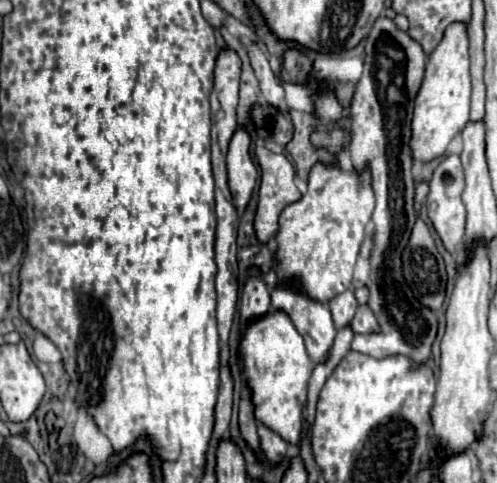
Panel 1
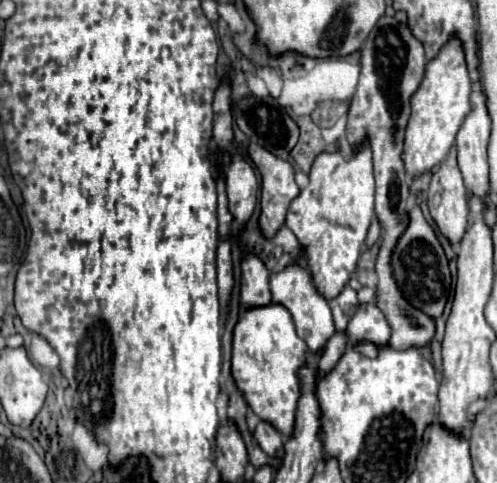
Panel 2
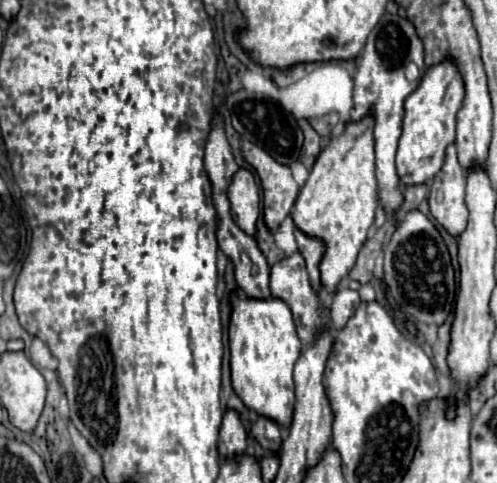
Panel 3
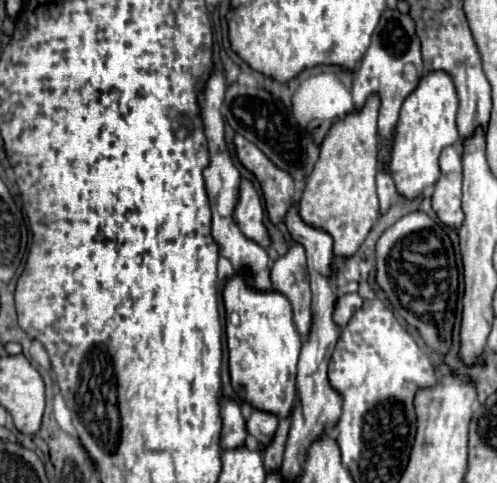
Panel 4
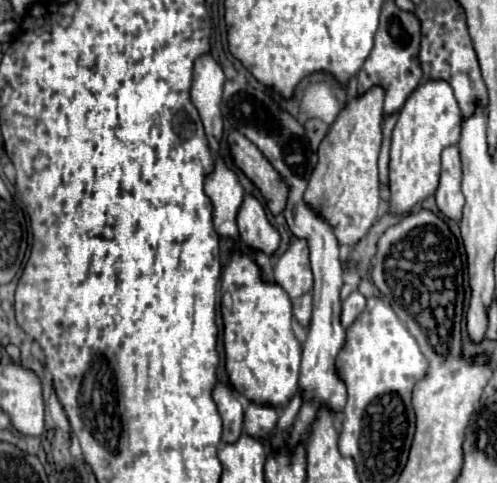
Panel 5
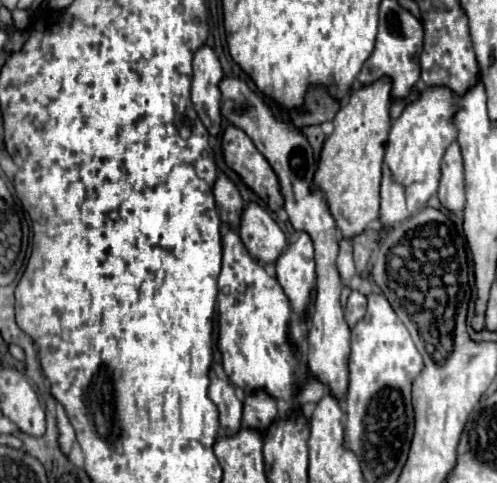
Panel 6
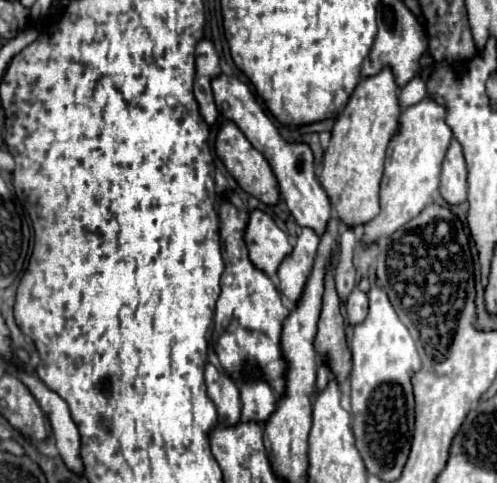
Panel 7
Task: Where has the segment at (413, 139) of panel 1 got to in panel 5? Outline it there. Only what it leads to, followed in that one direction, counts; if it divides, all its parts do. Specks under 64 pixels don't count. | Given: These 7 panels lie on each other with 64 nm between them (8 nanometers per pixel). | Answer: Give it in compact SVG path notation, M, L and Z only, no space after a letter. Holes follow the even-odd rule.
M428 80L412 92L392 130L388 164L390 200L386 202L386 210L390 214L410 214L416 204L424 202L436 192L440 180L440 154L446 146L452 146L460 140L460 122L462 112L448 82Z

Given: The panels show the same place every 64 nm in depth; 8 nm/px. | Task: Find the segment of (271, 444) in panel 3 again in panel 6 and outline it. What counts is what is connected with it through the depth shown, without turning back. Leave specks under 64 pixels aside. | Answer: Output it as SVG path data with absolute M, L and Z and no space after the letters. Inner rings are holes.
M258 388L258 390L252 390L250 394L246 394L244 414L242 414L244 428L256 428L260 434L264 434L276 416L278 416L276 400L266 390Z

